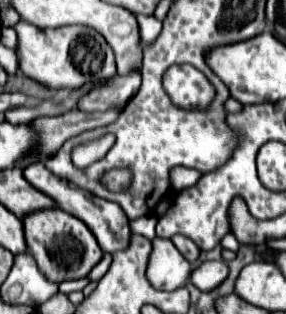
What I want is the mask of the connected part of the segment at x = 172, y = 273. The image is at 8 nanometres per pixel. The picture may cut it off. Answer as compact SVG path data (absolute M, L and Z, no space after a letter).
M154 238L152 240L154 254L150 256L150 270L148 280L156 290L178 290L190 282L190 274L194 266L182 258L176 246L170 240Z

